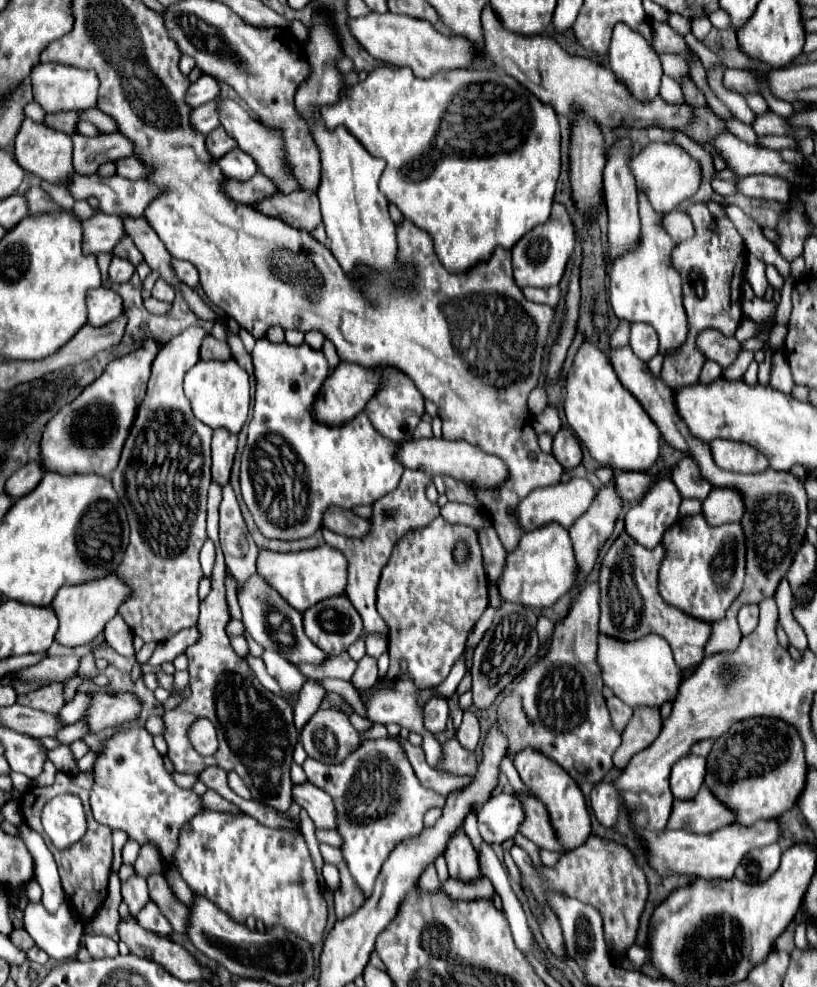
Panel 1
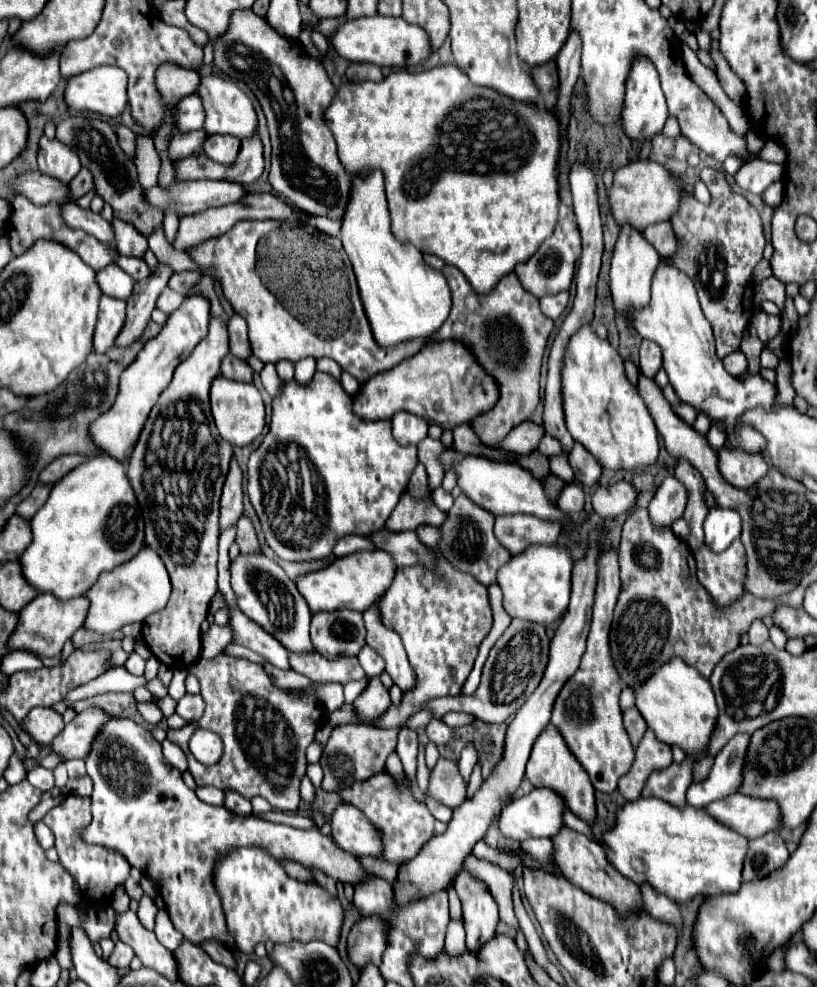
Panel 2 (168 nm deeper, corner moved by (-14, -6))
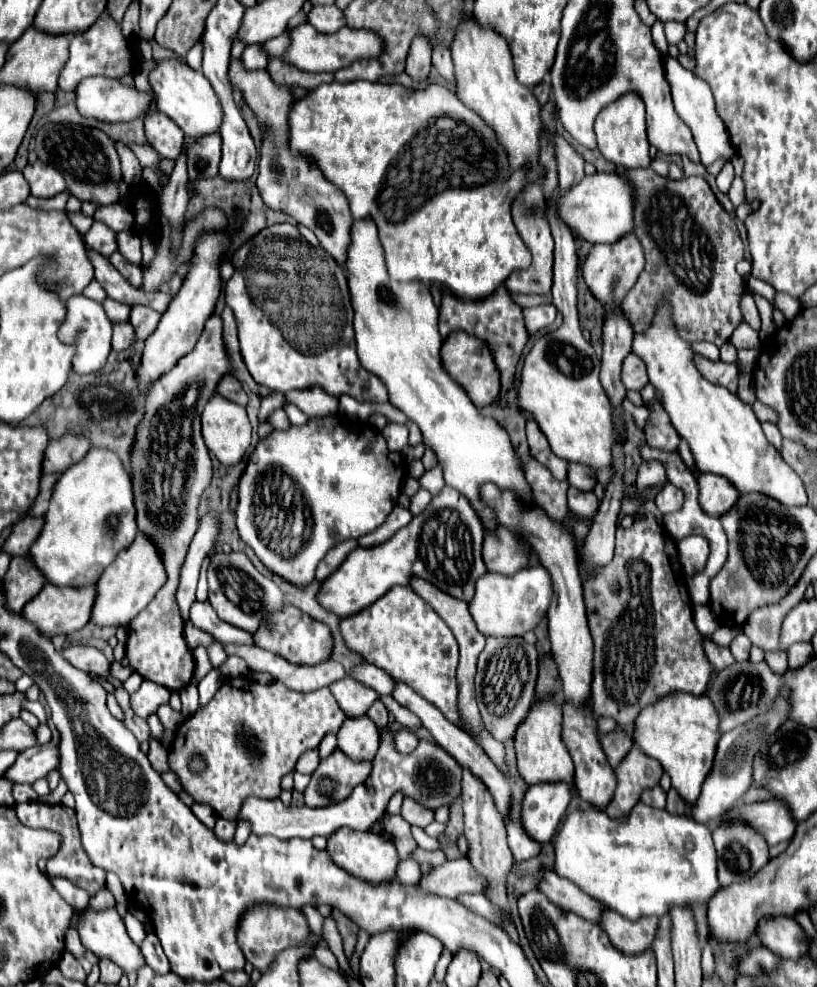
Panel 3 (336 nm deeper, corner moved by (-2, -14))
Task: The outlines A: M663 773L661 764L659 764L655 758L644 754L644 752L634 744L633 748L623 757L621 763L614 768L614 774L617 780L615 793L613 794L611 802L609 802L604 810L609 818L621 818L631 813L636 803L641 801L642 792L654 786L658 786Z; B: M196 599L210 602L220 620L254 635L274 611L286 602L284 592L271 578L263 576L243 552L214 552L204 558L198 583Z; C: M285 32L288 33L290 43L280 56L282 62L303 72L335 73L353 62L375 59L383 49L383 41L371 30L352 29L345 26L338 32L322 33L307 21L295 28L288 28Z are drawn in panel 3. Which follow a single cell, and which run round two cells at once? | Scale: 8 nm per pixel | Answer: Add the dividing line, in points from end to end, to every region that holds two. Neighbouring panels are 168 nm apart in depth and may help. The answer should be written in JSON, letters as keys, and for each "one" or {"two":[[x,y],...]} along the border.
{"A":"one","B":{"two":[[209,556],[205,575],[207,583],[206,600]]},"C":"one"}

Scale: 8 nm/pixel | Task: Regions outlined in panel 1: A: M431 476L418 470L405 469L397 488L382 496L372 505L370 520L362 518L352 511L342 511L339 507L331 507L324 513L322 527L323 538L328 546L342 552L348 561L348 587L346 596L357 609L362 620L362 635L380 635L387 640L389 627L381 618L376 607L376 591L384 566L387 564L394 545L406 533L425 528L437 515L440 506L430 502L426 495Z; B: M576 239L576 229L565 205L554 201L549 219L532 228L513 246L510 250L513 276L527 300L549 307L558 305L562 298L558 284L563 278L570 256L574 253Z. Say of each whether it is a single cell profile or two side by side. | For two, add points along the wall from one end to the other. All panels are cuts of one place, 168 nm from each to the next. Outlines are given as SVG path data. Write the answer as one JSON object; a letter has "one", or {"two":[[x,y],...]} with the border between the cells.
{"A":{"two":[[370,520],[371,530],[359,538],[343,536],[323,527]]},"B":{"two":[[558,285],[544,288],[526,286],[522,289]]}}

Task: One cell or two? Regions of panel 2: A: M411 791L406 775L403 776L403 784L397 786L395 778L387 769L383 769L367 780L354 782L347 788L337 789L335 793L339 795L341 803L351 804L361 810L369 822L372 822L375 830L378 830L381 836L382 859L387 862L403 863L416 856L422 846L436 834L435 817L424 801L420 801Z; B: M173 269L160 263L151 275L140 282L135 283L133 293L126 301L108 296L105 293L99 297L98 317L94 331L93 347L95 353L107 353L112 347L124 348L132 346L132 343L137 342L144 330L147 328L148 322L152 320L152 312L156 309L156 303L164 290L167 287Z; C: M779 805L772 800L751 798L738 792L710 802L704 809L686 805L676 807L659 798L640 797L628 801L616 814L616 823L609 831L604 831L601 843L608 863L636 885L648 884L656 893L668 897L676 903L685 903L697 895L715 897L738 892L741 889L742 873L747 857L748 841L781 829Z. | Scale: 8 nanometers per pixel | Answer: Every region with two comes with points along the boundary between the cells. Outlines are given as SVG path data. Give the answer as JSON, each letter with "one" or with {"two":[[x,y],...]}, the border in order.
{"A":"one","B":{"two":[[126,301],[124,324],[114,338],[114,346]]},"C":{"two":[[704,808],[719,822],[745,835],[749,839]]}}

